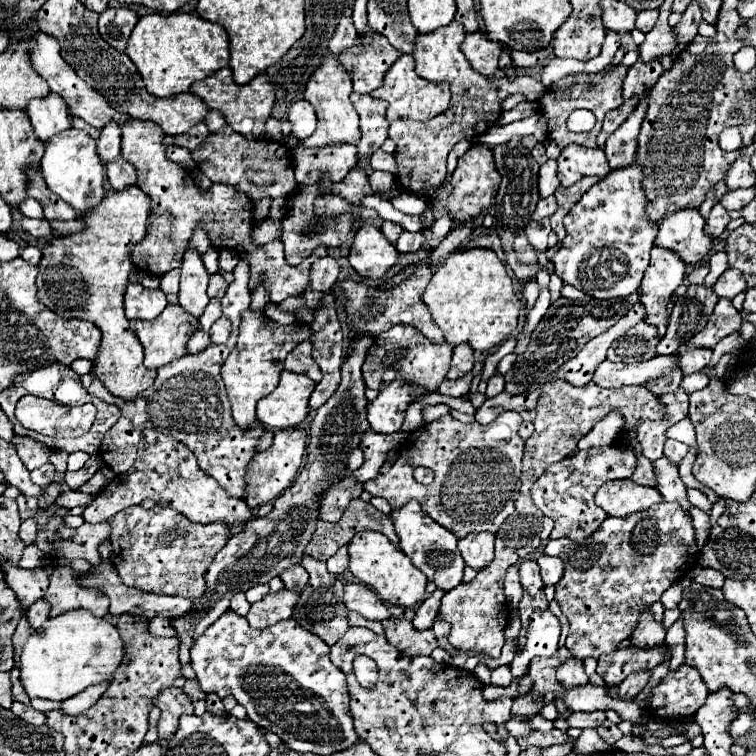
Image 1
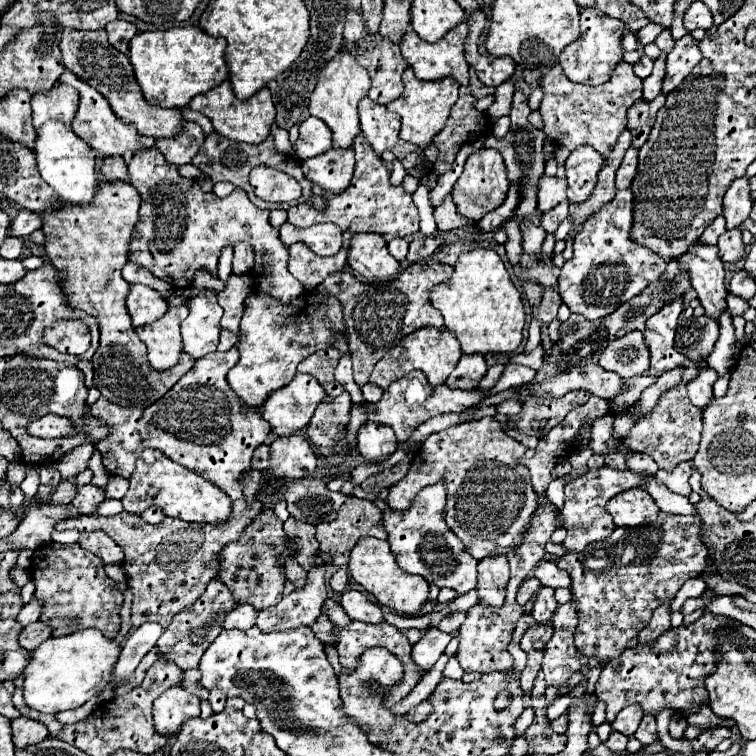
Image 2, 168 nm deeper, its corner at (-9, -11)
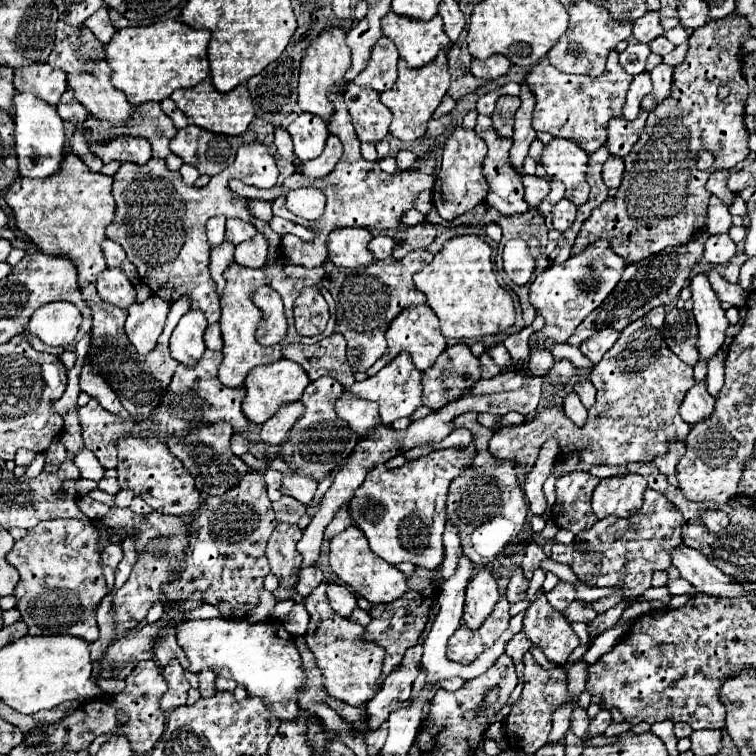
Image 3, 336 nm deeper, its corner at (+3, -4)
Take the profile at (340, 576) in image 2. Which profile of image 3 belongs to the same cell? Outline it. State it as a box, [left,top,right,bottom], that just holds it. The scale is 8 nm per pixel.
[296,565,324,597]

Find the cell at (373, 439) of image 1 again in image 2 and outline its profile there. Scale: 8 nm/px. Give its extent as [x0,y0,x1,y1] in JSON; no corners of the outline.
[358,420,398,462]

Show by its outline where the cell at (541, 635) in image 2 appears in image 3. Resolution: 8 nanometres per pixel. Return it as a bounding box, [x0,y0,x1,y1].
[506,631,530,663]

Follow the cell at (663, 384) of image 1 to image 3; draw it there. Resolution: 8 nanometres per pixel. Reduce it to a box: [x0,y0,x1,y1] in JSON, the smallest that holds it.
[706,271,746,307]

